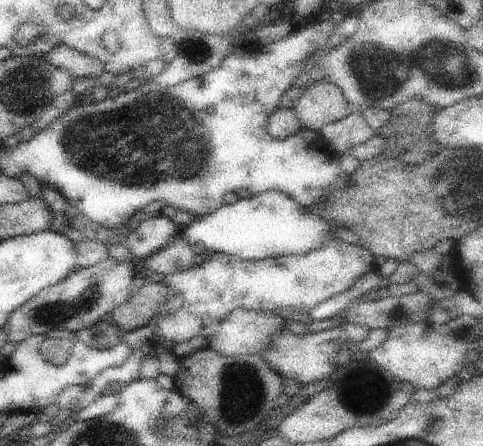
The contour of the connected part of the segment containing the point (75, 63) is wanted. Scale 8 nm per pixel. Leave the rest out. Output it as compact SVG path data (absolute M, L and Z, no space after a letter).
M66 44L54 47L48 55L43 55L43 58L56 67L69 71L74 78L92 77L97 79L106 71L106 67L96 57L84 55Z

